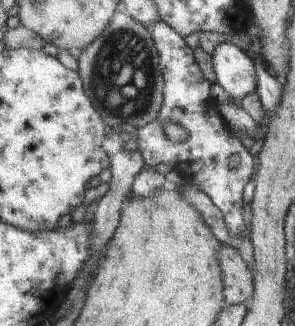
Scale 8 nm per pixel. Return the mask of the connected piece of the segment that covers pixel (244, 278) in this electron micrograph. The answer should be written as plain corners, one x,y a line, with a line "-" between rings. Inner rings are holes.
224,244
221,263
225,275
225,291
230,306
249,304
255,295
255,272
244,261
238,247

